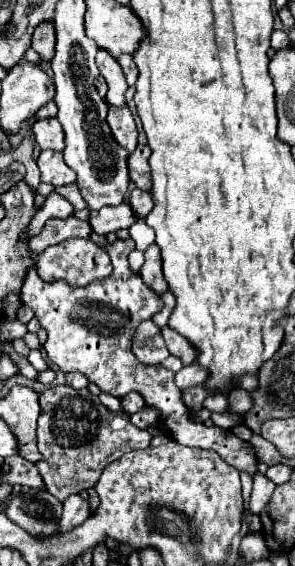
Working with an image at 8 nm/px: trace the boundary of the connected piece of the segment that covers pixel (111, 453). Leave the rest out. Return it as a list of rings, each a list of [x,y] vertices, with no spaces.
[[[52,385],[40,393],[40,405],[42,413],[38,419],[38,449],[42,459],[36,463],[36,467],[46,483],[48,493],[62,503],[70,495],[84,491],[84,488],[94,488],[104,467],[120,459],[124,453],[150,445],[152,435],[132,423],[128,423],[122,431],[114,431],[110,421],[116,417],[116,413],[108,411],[88,389]]]

